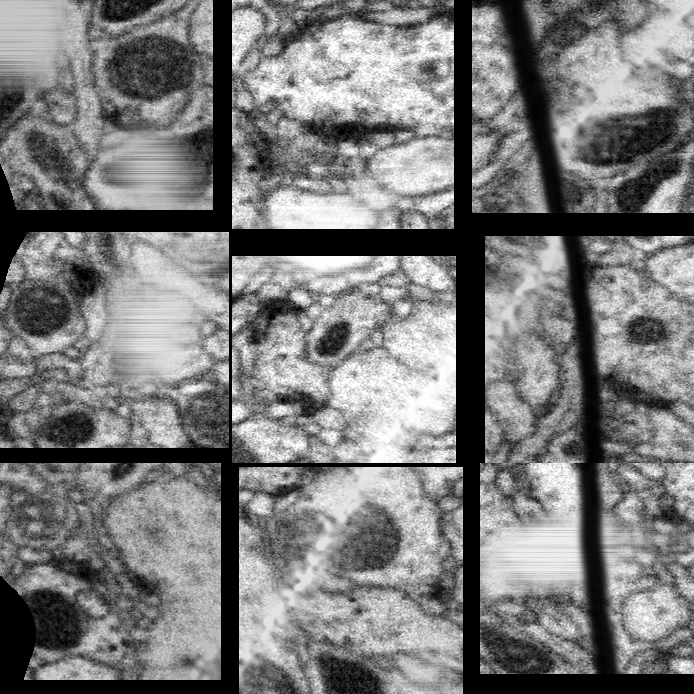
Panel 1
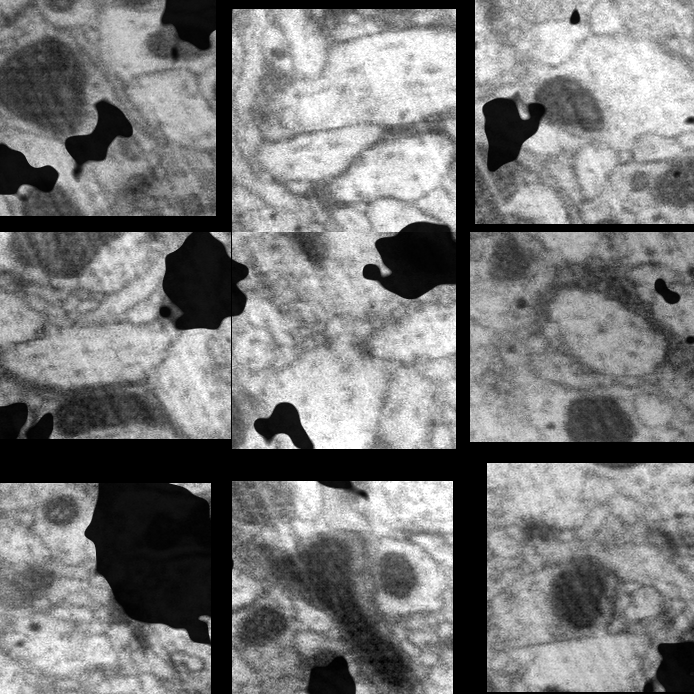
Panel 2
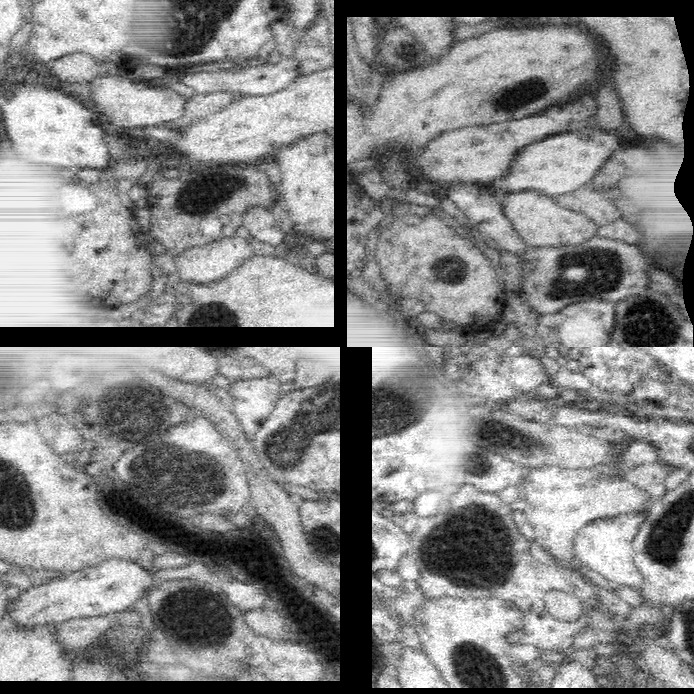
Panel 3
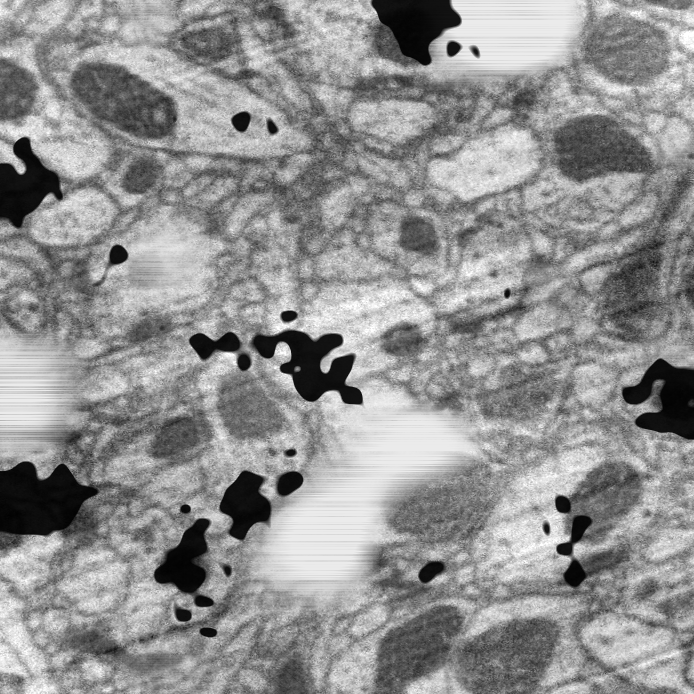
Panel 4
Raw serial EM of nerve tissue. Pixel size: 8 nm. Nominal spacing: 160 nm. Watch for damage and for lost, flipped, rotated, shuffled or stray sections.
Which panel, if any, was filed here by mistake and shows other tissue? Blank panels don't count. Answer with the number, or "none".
none

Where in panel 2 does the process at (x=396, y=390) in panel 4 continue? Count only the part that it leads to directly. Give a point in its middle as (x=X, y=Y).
(x=593, y=166)

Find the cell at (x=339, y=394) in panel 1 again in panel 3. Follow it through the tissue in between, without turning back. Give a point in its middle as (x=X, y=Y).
(x=270, y=309)

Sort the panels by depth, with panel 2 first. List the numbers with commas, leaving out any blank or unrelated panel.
2, 3, 4, 1

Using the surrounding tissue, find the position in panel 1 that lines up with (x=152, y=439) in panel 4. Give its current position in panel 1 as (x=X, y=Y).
(x=608, y=468)

